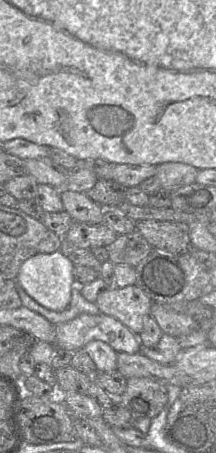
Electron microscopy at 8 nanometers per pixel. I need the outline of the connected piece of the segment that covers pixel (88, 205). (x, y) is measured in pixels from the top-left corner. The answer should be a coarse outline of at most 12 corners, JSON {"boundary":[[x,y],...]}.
{"boundary":[[59,189],[64,211],[74,222],[103,223],[104,208],[86,193]]}

